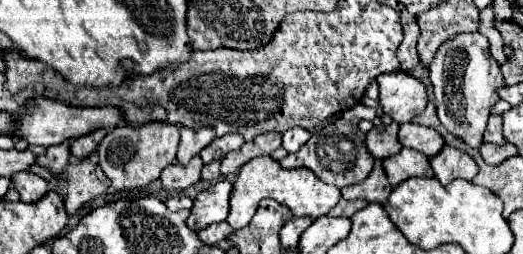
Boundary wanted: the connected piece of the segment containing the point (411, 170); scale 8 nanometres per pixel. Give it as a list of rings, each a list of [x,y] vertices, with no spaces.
[[[402,147],[400,153],[386,157],[382,163],[384,163],[384,171],[388,175],[388,181],[394,187],[398,183],[406,181],[408,177],[434,177],[428,157],[424,153],[408,149],[408,147]]]

